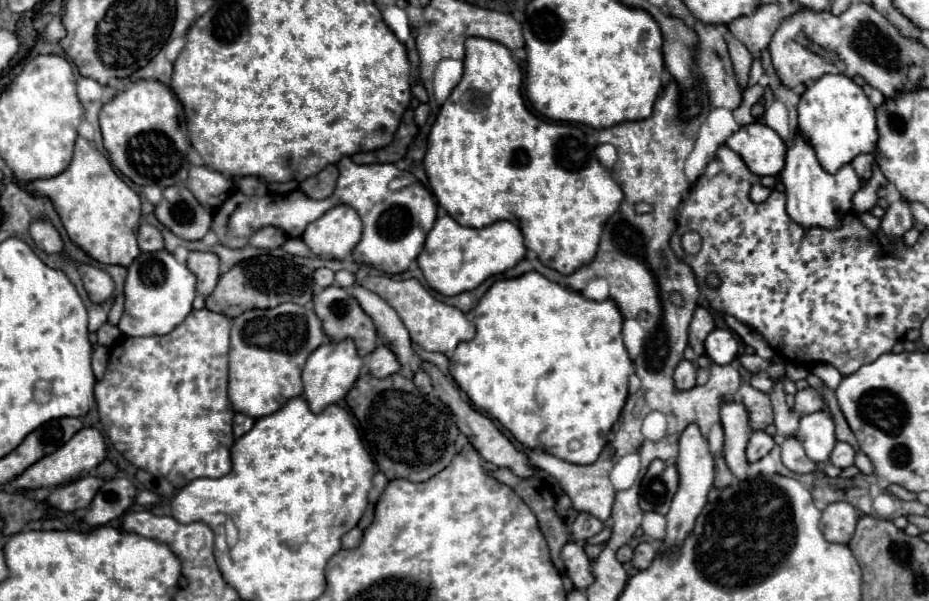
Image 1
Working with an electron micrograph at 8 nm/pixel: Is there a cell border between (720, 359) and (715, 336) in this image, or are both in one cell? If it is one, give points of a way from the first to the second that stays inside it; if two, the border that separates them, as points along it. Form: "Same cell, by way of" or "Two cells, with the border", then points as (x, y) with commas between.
Same cell, by way of (722, 355), (722, 339)

